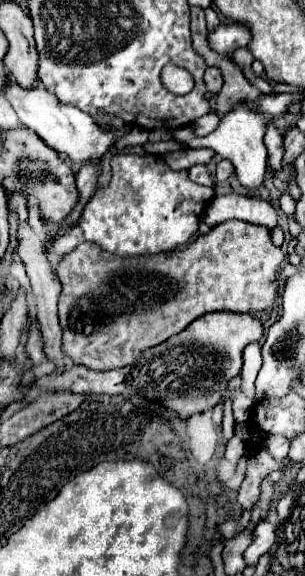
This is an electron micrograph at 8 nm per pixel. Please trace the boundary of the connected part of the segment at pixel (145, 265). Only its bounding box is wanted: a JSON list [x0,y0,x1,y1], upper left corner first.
[54,219,282,371]

